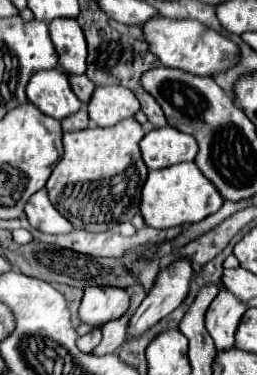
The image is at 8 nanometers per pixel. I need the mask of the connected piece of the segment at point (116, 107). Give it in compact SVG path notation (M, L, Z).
M98 86L88 102L90 120L94 120L96 126L114 126L138 110L140 104L134 92L124 86Z

